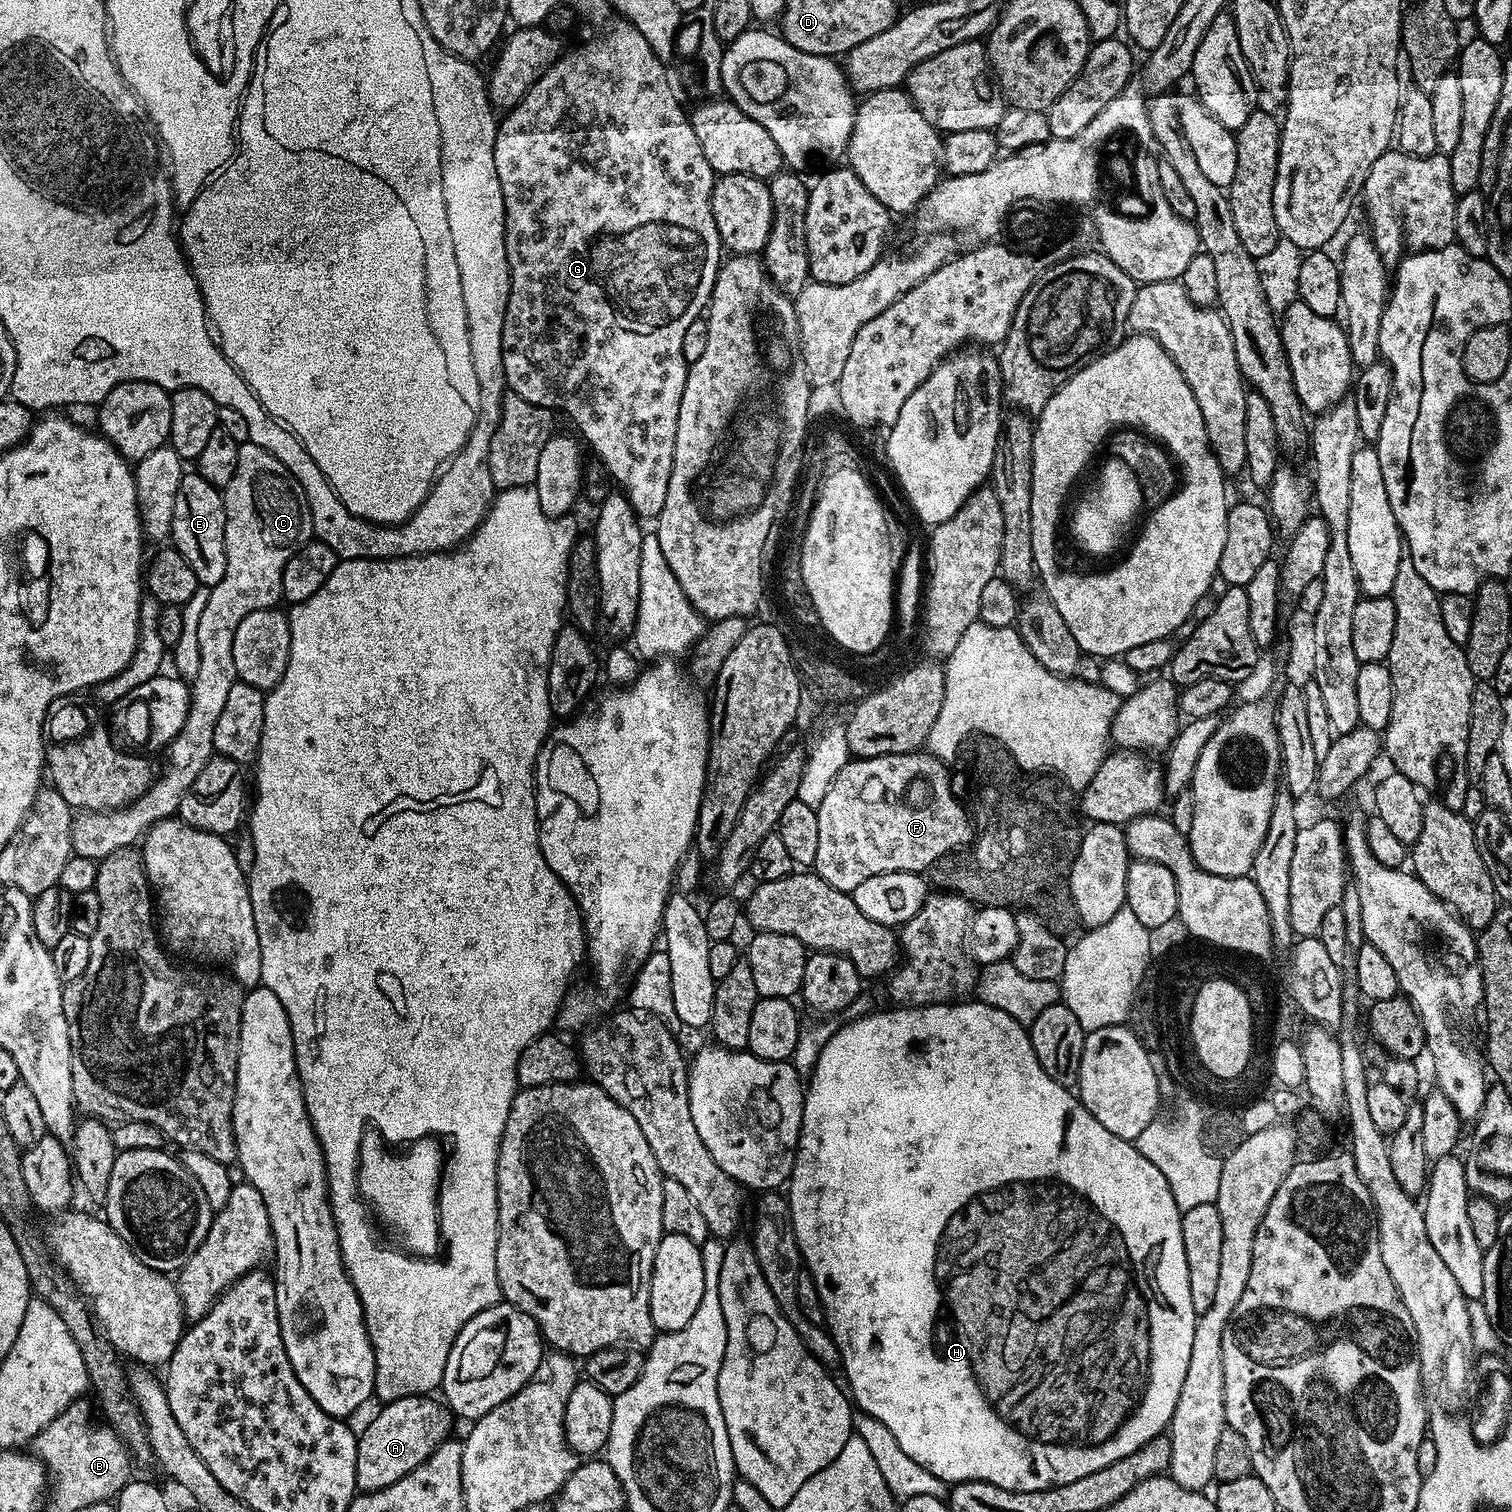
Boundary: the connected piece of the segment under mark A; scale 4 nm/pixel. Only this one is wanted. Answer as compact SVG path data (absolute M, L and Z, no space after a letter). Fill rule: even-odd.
M425 1394L422 1396L404 1396L401 1399L389 1401L381 1407L383 1409L367 1424L363 1432L361 1430L357 1437L356 1449L358 1450L358 1457L355 1462L356 1486L360 1492L377 1492L386 1486L390 1486L394 1482L398 1482L398 1478L402 1478L406 1474L410 1474L410 1470L414 1470L418 1466L424 1464L425 1461L428 1460L430 1454L432 1454L444 1440L449 1439L449 1436L451 1435L450 1428L452 1423L454 1423L454 1418L451 1411L441 1401L437 1400L436 1402L434 1399L436 1398Z

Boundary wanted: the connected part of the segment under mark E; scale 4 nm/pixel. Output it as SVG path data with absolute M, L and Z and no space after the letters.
M185 471L182 478L182 486L178 486L178 498L174 502L174 522L172 523L171 543L182 554L191 570L197 575L200 586L212 589L215 584L222 582L226 574L226 510L224 509L224 497L221 489L214 487L206 478L200 476L199 471Z

